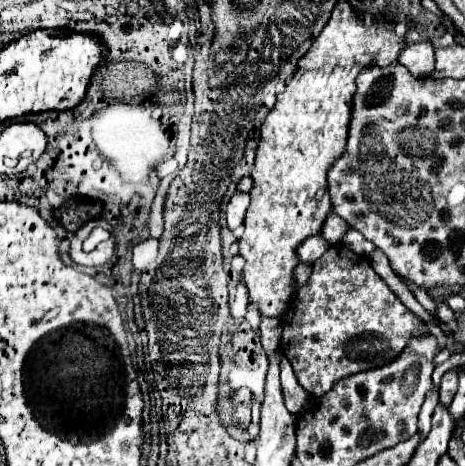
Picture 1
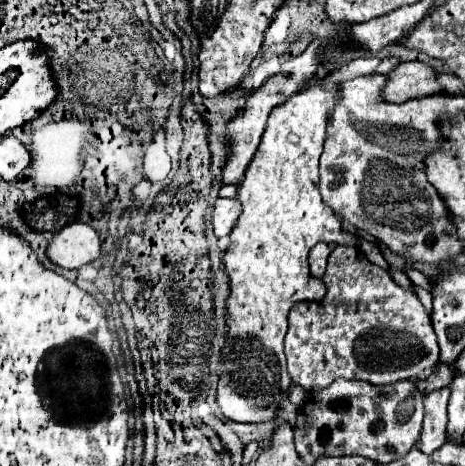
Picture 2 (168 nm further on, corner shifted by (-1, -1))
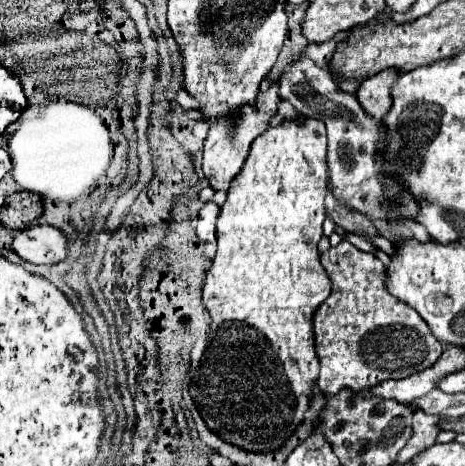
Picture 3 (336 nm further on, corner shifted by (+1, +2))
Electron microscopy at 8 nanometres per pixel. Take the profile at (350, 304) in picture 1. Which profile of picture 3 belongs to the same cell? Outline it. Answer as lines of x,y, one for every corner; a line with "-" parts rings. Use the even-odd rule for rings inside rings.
341,240
337,246
321,252
321,264
331,280
331,294
313,316
315,348
321,362
317,388
321,392
331,396
341,392
343,388
367,392
383,380
413,376
433,366
441,358
445,346
437,342
437,338
433,338
429,326
425,326
425,320
413,308
385,290
385,266
375,254
361,252
351,242

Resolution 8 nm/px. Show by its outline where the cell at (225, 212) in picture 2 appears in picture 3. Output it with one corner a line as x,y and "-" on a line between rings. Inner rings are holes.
205,202
205,206
199,210
197,216
197,228
195,234
201,242
215,242
215,224
217,224
219,206
213,202

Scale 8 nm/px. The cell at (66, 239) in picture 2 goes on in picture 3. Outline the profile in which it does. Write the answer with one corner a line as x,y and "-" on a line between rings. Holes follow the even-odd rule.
27,226
13,234
11,250
31,264
57,264
67,256
67,238
53,226

